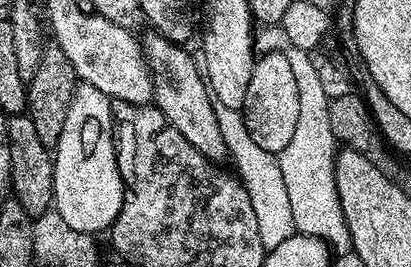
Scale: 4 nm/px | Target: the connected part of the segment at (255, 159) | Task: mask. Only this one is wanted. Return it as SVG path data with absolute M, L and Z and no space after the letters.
M217 99L213 100L215 117L219 121L219 130L229 150L231 163L237 166L236 176L240 179L251 197L251 209L255 209L255 221L259 221L259 237L265 248L283 245L287 237L296 232L295 220L291 213L290 198L287 197L286 182L283 181L278 156L255 145L249 134L244 114L235 108L227 108Z

